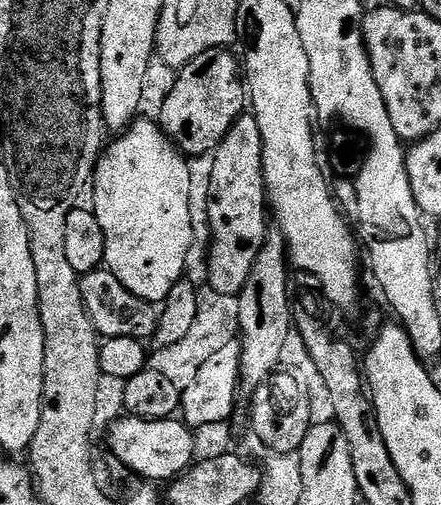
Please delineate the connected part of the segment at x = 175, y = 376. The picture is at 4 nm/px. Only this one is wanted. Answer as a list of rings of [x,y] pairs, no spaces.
[[[206,289],[200,295],[200,299],[195,324],[191,324],[191,332],[187,332],[187,336],[183,336],[183,340],[179,340],[179,344],[160,347],[156,351],[158,354],[154,358],[152,355],[151,358],[152,369],[163,372],[163,376],[167,376],[167,380],[171,380],[171,384],[175,384],[178,392],[187,389],[194,382],[195,375],[198,374],[199,368],[203,368],[204,362],[214,352],[219,352],[219,348],[223,348],[223,344],[234,341],[241,328],[238,295],[223,296],[219,292]]]

